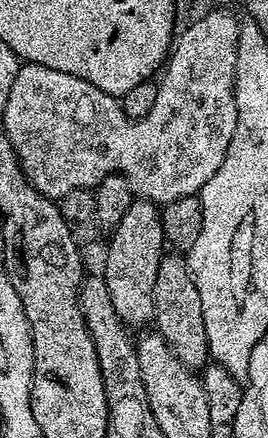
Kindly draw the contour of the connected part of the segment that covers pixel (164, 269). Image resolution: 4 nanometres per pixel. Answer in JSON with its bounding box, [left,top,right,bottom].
[154,252,210,370]

